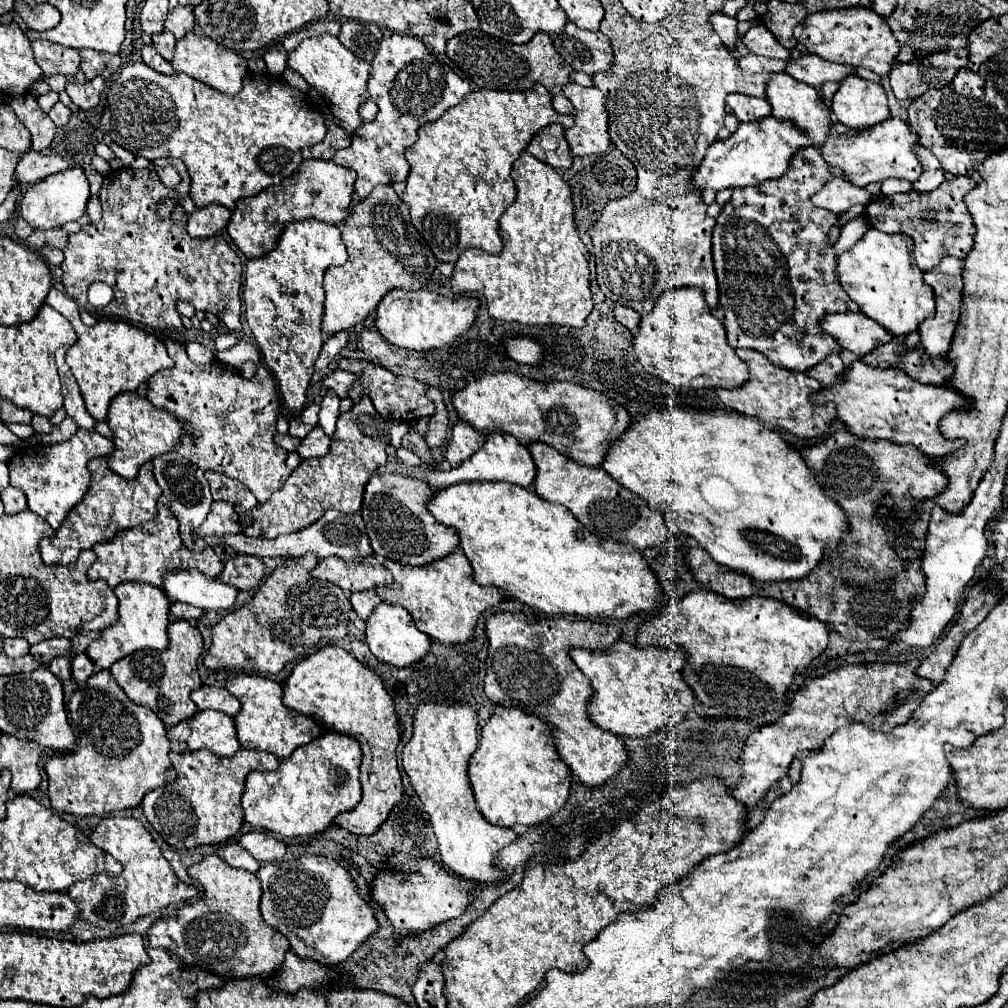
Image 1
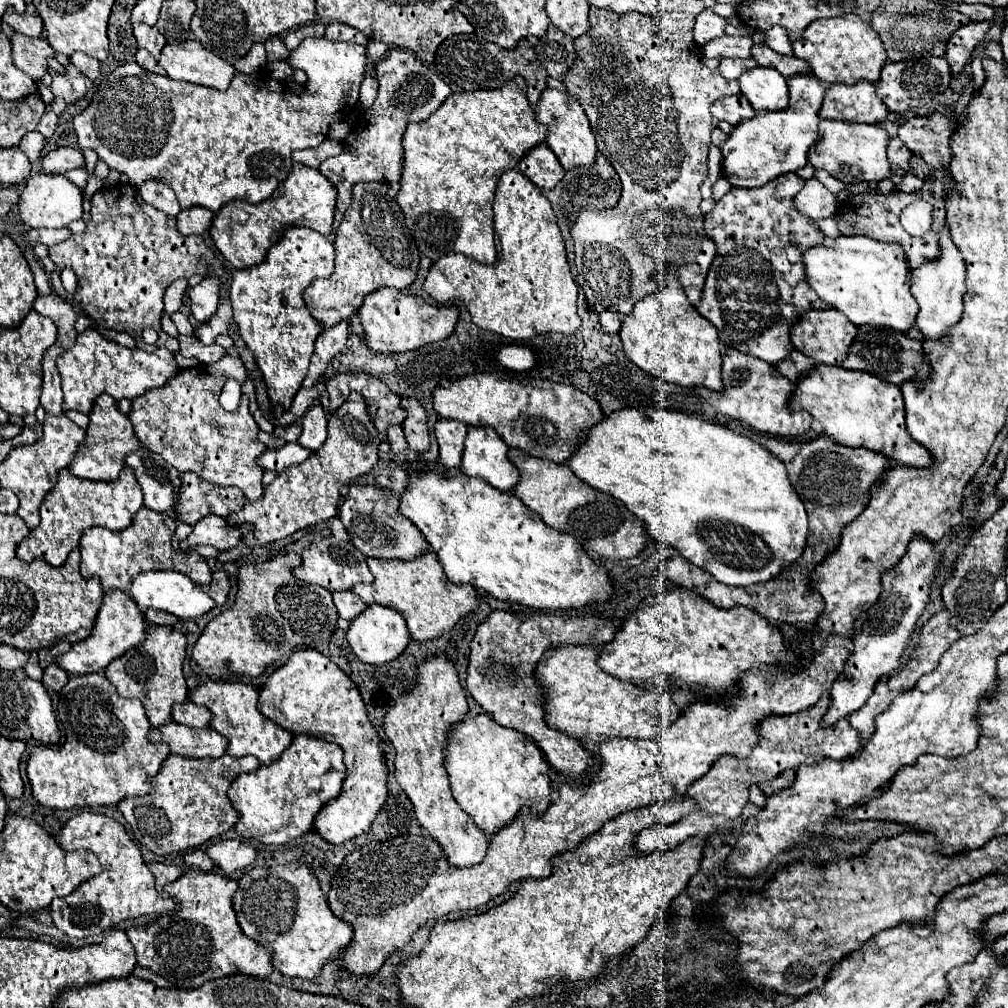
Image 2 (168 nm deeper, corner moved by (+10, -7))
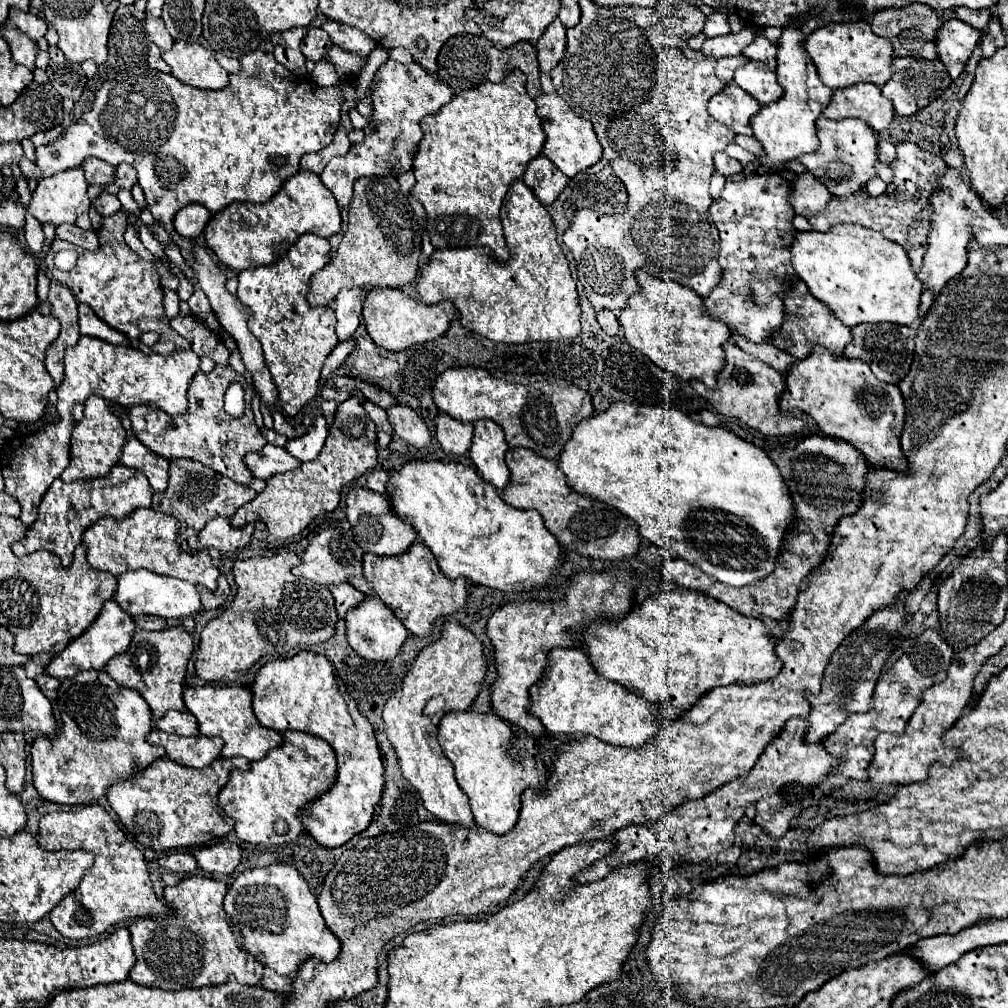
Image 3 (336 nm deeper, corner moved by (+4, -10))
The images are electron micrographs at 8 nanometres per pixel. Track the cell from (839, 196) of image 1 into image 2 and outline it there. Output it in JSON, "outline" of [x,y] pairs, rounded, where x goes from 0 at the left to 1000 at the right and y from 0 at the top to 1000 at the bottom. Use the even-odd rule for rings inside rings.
{"outline":[[[801,178],[797,188],[789,193],[789,205],[805,217],[826,215],[832,207],[828,193],[811,178]]]}

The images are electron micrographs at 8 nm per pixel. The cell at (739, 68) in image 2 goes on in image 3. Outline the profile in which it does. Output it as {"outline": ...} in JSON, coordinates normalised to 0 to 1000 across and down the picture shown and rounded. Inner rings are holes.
{"outline":[[[733,54],[733,56],[719,56],[719,58],[713,58],[713,60],[711,60],[709,73],[711,73],[713,79],[723,81],[723,79],[727,77],[727,71],[729,71],[733,65],[741,63],[741,62],[743,62],[743,60],[741,60],[737,54]]]}

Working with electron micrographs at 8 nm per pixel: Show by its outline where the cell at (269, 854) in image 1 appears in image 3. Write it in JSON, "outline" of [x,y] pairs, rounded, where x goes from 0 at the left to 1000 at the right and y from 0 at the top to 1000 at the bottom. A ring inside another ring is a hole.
{"outline":[[[215,835],[191,845],[195,859],[209,867],[229,867],[239,855],[239,841],[233,835]]]}

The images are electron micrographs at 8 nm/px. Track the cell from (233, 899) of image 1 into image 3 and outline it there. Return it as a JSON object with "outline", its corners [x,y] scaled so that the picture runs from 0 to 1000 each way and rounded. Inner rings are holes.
{"outline":[[[195,867],[182,871],[176,879],[164,879],[162,891],[172,909],[166,909],[162,919],[140,919],[140,915],[128,919],[130,937],[136,948],[136,956],[130,960],[128,970],[134,976],[160,982],[217,978],[227,970],[237,976],[255,978],[261,970],[261,956],[241,942],[235,921],[225,913],[221,905],[223,885],[223,875]]]}

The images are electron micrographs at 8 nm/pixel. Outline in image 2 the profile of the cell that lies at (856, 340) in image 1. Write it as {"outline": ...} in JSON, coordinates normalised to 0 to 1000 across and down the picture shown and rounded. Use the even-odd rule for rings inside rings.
{"outline":[[[818,307],[818,309],[801,309],[795,313],[793,320],[787,322],[785,326],[785,338],[787,344],[801,354],[807,354],[811,360],[820,360],[820,362],[834,362],[838,354],[842,352],[842,344],[846,342],[848,334],[852,330],[852,324],[846,322],[836,311],[830,307]]]}

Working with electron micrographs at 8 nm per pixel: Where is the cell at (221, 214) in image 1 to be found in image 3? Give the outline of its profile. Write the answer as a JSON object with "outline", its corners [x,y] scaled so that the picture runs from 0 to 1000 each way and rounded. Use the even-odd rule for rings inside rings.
{"outline":[[[186,202],[172,214],[172,226],[176,232],[184,236],[195,236],[201,226],[205,224],[205,218],[209,216],[209,210],[201,206],[199,202]]]}

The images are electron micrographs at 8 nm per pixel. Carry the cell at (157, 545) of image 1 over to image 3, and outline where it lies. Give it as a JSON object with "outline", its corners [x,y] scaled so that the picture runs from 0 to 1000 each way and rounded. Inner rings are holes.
{"outline":[[[136,504],[122,516],[104,512],[92,518],[82,528],[82,538],[86,540],[88,560],[96,565],[106,565],[112,571],[118,571],[124,565],[144,563],[156,569],[186,575],[189,579],[199,579],[205,585],[213,585],[217,565],[211,562],[207,548],[205,546],[199,546],[199,550],[182,548],[180,542],[176,540],[176,530],[178,530],[178,518],[172,512],[158,510],[152,504]]]}

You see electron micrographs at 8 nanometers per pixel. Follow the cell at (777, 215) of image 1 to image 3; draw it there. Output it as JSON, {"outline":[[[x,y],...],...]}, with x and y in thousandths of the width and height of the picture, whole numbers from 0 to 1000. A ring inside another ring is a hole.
{"outline":[[[729,173],[721,177],[717,190],[703,206],[715,236],[717,274],[699,296],[699,306],[719,321],[729,321],[741,337],[761,337],[777,319],[779,276],[789,274],[783,258],[789,210],[781,194],[785,194],[785,181],[771,173]]]}

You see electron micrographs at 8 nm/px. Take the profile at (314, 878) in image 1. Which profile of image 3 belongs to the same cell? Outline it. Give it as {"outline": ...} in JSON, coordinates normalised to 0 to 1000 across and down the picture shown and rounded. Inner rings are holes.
{"outline":[[[269,857],[239,865],[225,881],[221,903],[237,921],[241,940],[279,968],[291,968],[301,950],[330,954],[336,946],[338,937],[322,919],[313,887],[291,859]]]}

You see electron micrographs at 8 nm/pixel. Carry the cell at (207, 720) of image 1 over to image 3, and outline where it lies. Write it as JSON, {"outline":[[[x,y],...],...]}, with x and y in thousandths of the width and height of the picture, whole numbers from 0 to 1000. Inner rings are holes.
{"outline":[[[154,722],[146,730],[146,736],[164,742],[168,754],[191,762],[201,762],[209,758],[219,748],[219,740],[221,740],[219,738],[221,734],[217,732],[203,732],[203,730],[182,732],[182,730],[170,730],[166,726],[158,726]]]}

